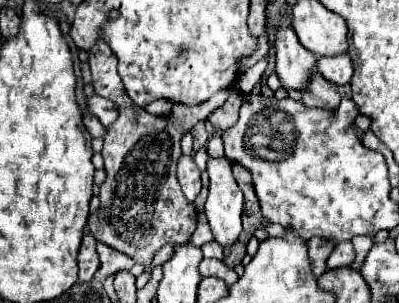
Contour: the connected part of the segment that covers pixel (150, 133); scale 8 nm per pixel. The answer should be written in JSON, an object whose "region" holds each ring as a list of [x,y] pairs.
{"region":[[[98,39],[88,51],[88,65],[92,69],[94,91],[100,97],[110,99],[118,107],[118,119],[106,127],[104,135],[104,169],[106,179],[100,185],[100,209],[88,217],[90,233],[104,245],[128,253],[136,263],[144,265],[146,273],[152,273],[152,257],[166,243],[180,245],[188,243],[196,229],[196,209],[180,191],[176,179],[176,163],[182,155],[180,137],[190,131],[198,121],[206,121],[208,115],[220,107],[232,93],[238,93],[238,87],[220,89],[212,99],[188,107],[174,105],[172,121],[150,115],[144,109],[136,107],[128,97],[122,79],[116,71],[116,55]]]}

